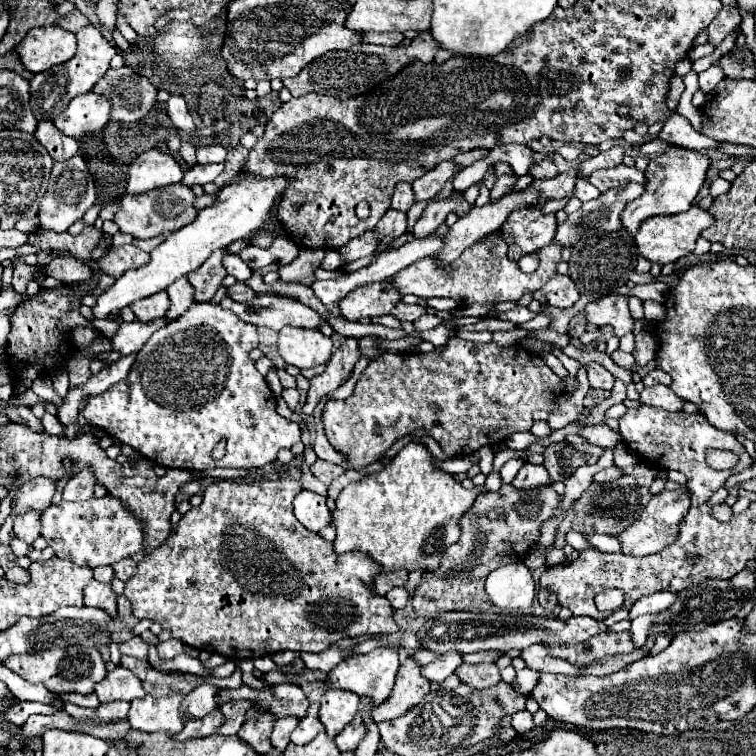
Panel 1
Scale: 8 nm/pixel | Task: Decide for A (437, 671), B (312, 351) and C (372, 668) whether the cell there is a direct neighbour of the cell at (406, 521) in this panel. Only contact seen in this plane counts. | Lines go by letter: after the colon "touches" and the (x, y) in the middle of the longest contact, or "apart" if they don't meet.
A: apart
B: apart
C: apart

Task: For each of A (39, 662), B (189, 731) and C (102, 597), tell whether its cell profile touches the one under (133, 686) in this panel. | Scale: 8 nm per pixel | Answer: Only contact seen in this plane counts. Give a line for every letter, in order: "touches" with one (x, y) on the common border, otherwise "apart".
A: touches (98, 682)
B: apart
C: apart

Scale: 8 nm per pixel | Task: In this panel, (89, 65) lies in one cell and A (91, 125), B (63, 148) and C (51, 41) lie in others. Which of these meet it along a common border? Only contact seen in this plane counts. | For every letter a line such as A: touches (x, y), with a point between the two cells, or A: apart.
A: touches (69, 103)
B: touches (45, 119)
C: touches (62, 62)

